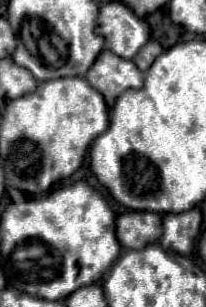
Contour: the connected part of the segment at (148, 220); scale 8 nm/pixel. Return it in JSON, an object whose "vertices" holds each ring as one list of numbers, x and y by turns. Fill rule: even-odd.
{"vertices":[[125,212,117,218,117,238,127,250,155,244,159,242,161,234,161,216,155,212]]}

